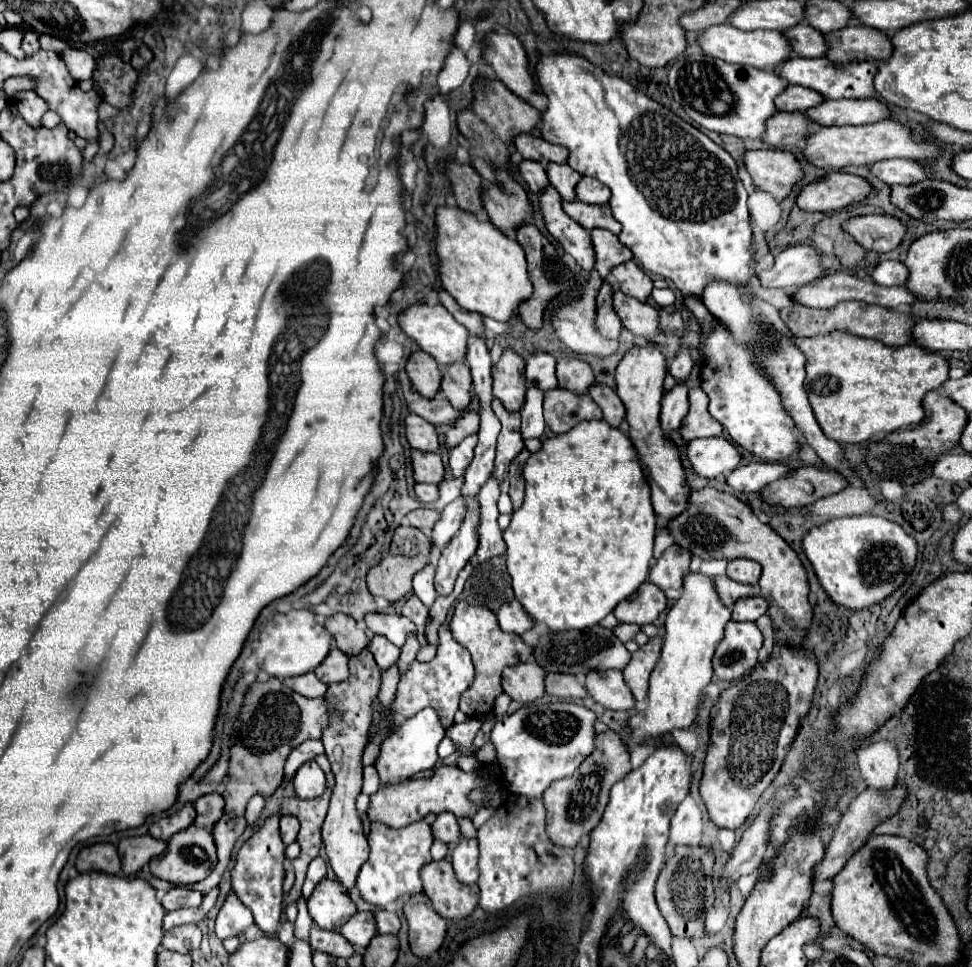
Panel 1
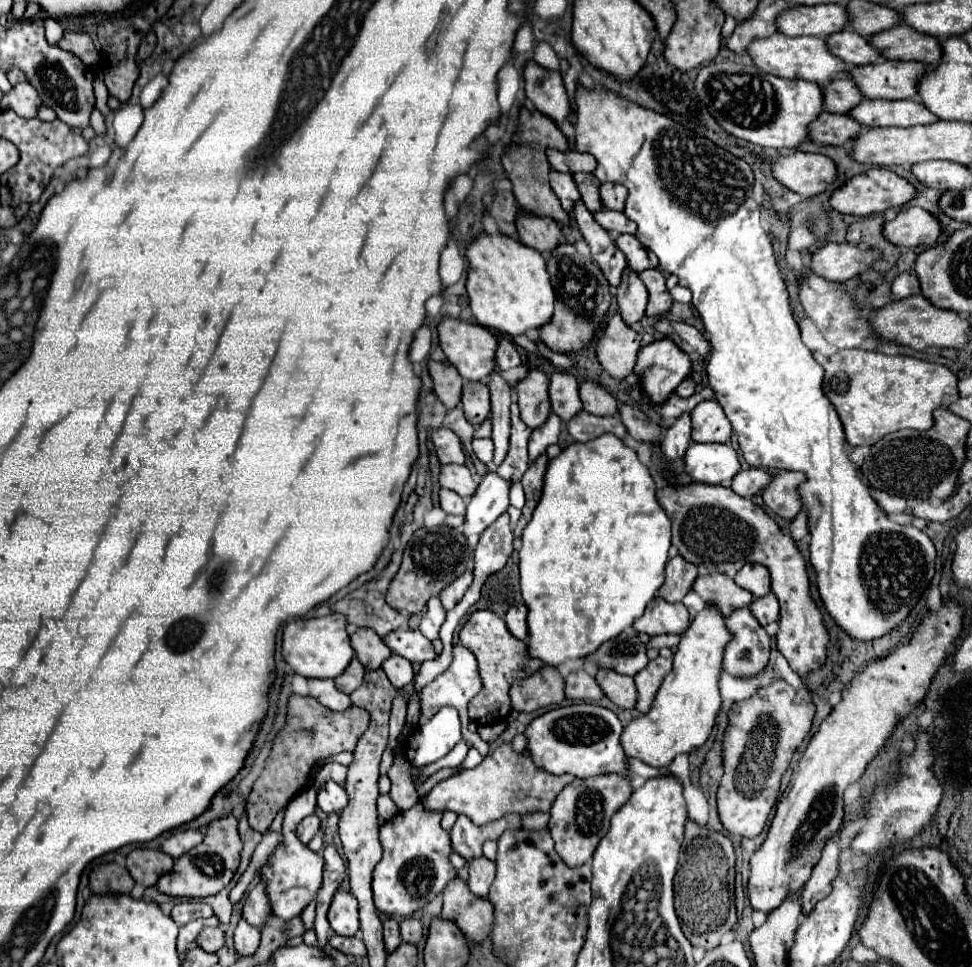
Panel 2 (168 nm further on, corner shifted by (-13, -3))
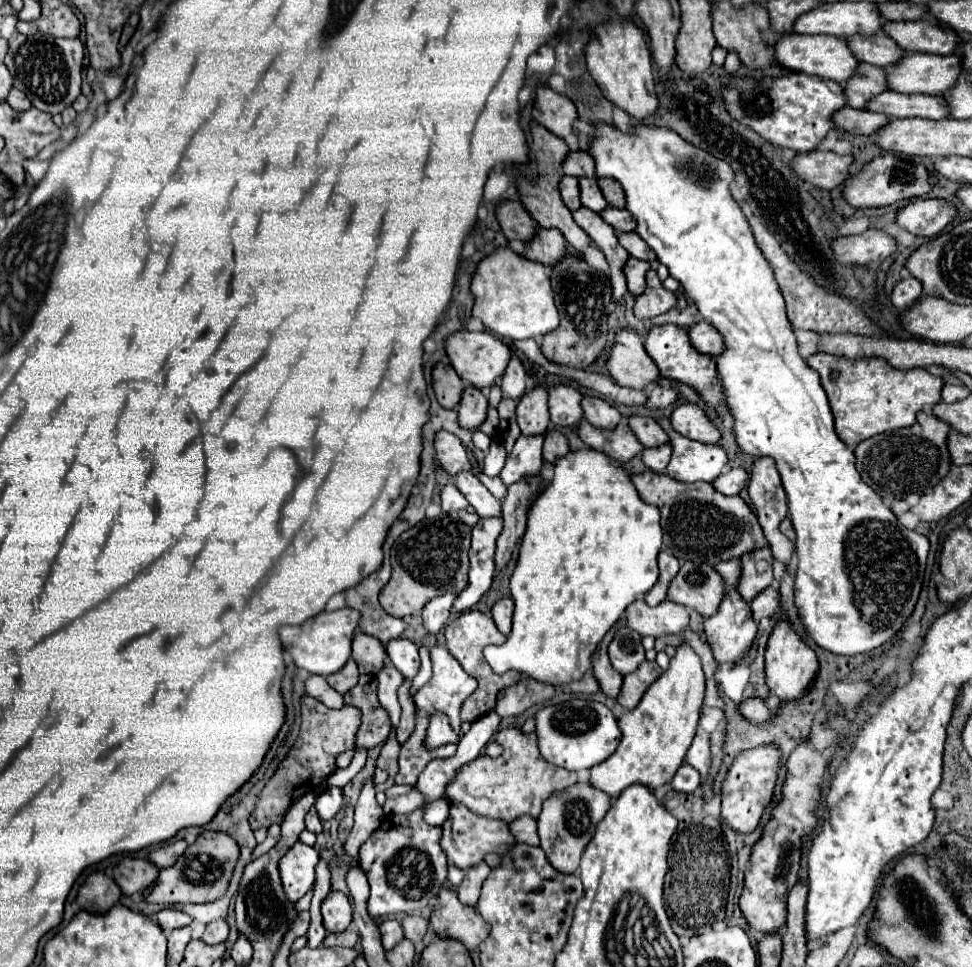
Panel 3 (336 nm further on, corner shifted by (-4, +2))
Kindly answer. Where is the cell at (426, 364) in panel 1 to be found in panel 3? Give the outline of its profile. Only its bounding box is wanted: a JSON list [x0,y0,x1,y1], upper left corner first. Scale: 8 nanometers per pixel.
[433,364,465,408]

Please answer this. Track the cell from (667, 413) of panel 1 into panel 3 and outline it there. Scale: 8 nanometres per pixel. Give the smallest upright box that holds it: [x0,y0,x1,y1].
[641,444,671,472]

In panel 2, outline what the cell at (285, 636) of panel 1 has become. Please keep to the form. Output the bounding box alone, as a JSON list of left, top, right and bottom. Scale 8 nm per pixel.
[282,613,354,679]

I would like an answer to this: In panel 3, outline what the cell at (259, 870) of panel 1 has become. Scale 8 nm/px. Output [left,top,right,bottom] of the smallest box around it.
[281,842,319,902]

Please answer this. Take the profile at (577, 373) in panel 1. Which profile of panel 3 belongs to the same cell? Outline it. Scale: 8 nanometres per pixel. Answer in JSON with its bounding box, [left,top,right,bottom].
[581,396,621,430]

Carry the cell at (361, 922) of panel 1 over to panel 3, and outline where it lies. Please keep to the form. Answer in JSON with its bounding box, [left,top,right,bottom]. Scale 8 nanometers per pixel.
[379,920,405,950]

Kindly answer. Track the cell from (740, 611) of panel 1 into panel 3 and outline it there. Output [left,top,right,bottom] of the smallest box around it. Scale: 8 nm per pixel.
[753,588,781,622]

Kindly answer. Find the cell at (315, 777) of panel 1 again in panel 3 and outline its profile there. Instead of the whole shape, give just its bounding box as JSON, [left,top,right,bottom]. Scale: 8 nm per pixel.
[315,788,343,820]

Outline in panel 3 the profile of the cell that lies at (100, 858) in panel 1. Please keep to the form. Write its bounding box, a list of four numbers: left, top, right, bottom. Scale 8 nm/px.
[77,872,121,916]

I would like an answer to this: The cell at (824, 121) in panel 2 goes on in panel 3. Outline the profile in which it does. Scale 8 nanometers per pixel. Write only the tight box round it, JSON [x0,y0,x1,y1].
[833,106,889,136]

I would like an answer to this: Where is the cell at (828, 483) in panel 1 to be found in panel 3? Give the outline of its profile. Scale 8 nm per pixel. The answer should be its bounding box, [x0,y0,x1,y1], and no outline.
[749,456,793,568]

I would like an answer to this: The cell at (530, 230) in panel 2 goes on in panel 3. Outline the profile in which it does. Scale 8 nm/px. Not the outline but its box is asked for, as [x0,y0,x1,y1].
[525,228,567,266]

